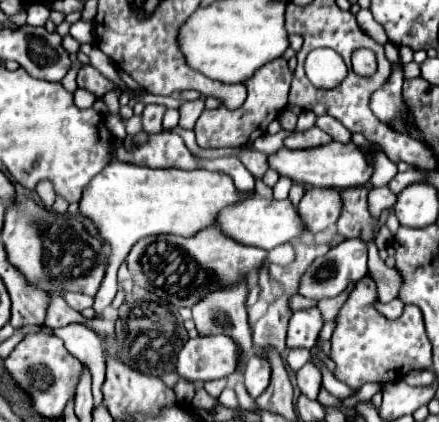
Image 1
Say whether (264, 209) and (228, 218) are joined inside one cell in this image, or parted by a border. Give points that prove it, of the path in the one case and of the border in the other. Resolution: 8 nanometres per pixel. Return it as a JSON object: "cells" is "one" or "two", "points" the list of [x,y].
{"cells":"one","points":[[247,215]]}

